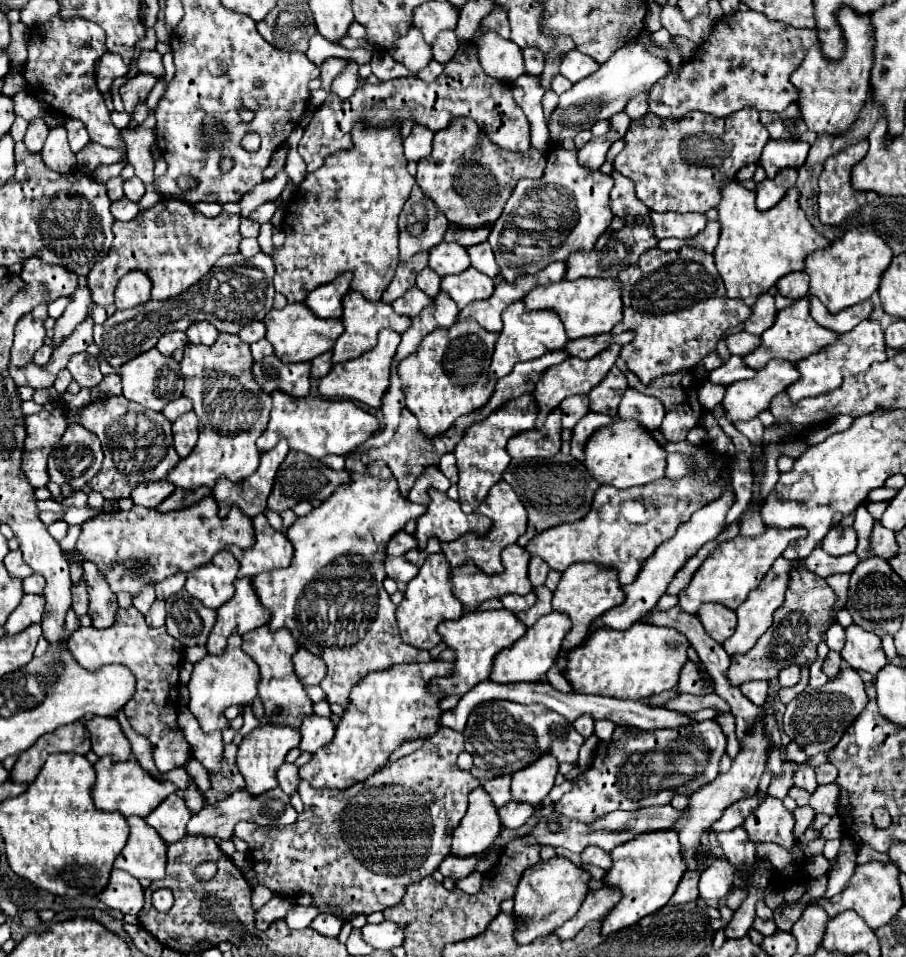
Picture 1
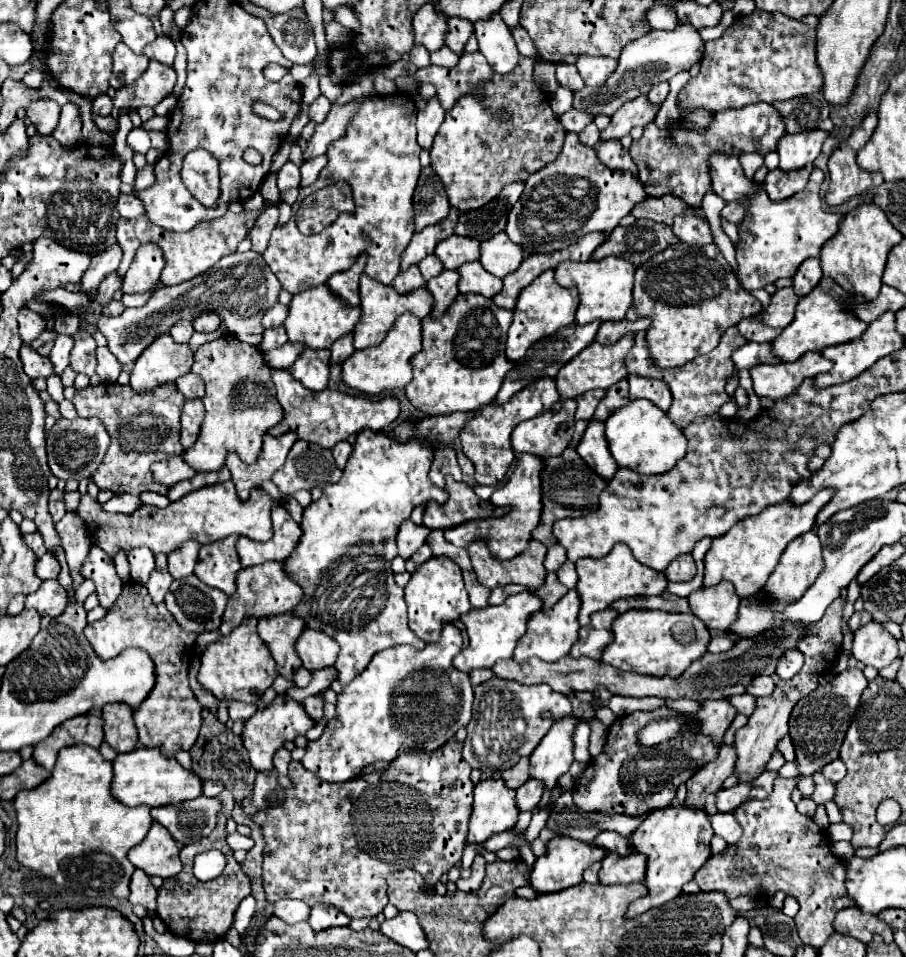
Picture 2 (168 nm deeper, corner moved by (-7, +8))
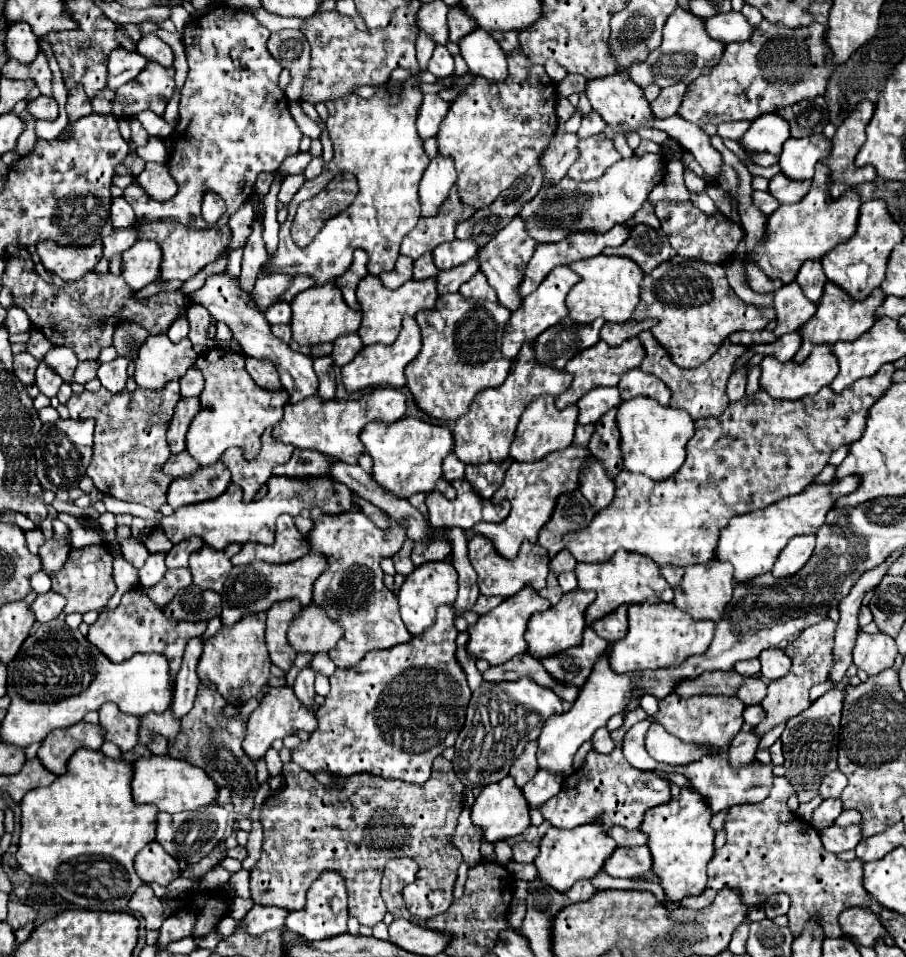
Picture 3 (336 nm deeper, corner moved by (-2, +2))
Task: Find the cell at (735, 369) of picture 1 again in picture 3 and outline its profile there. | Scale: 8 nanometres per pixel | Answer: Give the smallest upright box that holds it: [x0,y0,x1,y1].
[751,333,801,363]

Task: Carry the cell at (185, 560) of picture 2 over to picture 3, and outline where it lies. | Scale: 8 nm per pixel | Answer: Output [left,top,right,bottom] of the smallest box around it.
[165,537,203,571]

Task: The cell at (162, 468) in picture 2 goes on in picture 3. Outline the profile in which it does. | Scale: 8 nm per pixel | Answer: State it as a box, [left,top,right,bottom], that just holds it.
[163,451,199,479]

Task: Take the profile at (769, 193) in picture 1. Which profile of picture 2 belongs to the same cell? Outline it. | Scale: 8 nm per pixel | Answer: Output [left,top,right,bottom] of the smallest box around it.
[764,165,812,201]

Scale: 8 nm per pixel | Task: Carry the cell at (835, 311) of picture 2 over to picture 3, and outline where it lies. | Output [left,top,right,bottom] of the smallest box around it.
[793,281,885,363]

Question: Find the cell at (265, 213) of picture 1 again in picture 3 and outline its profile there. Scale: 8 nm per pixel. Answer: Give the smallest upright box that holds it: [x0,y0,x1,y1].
[137,221,231,281]

